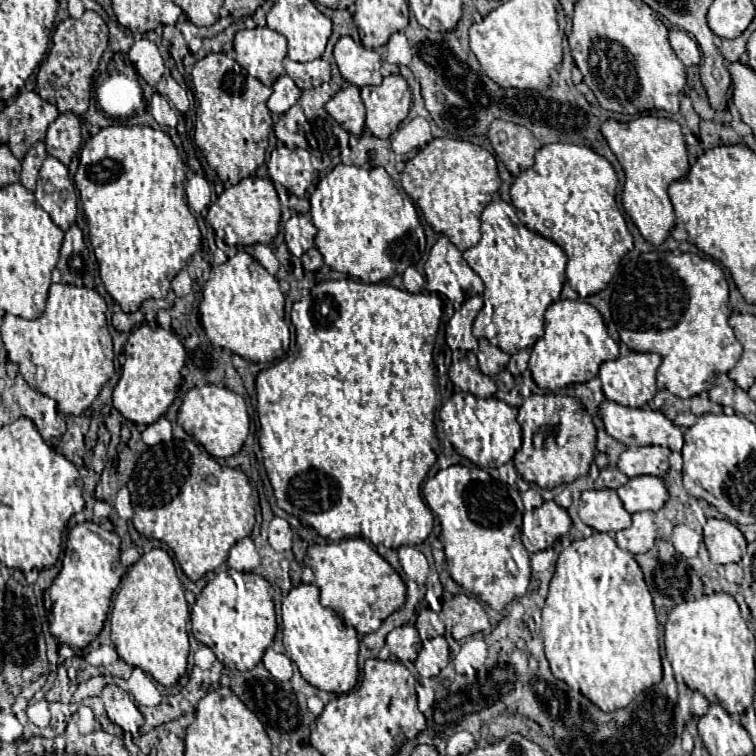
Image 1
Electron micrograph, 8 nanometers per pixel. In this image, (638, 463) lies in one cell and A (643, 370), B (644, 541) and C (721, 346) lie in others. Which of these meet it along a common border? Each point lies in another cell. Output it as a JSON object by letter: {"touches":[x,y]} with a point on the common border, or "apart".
{"A":"apart","B":"apart","C":"apart"}

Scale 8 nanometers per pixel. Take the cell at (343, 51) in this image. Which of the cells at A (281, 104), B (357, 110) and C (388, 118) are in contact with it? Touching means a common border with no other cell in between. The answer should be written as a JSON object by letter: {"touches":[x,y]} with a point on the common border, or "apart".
{"A":"apart","B":{"touches":[352,84]},"C":{"touches":[372,85]}}

